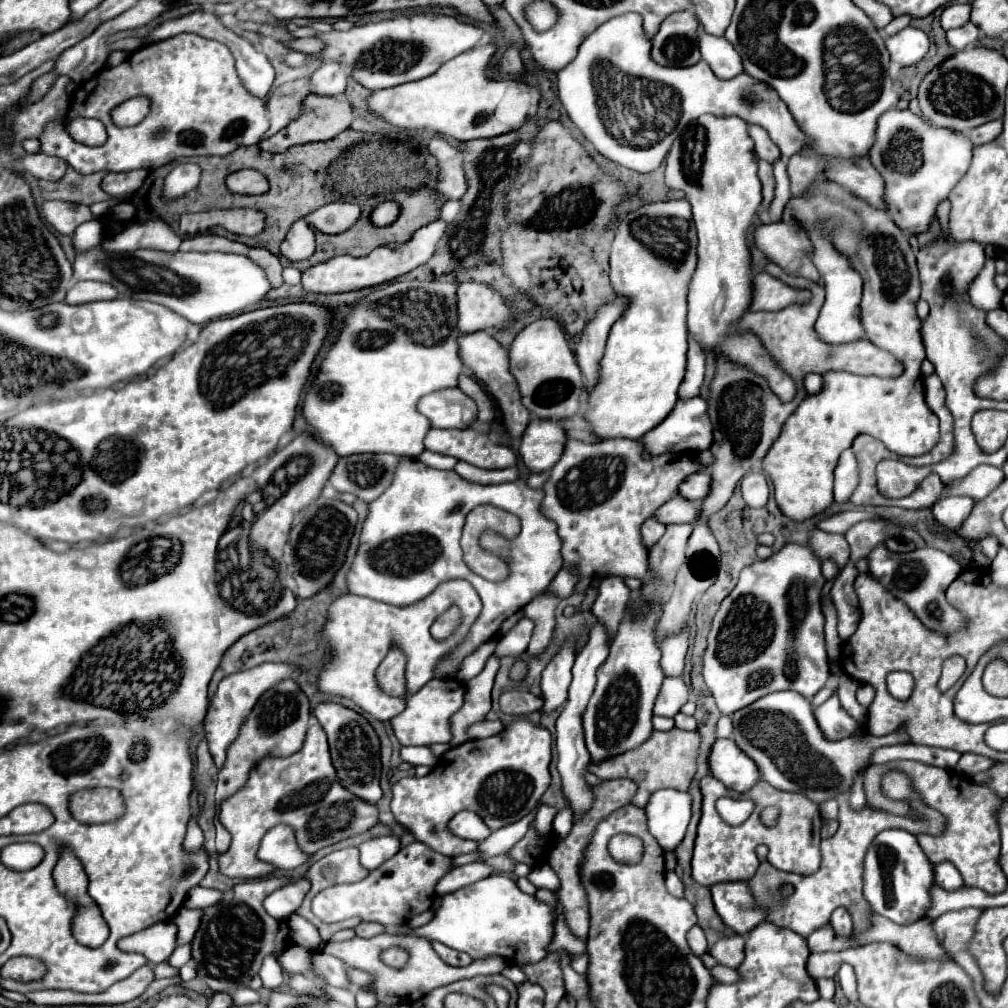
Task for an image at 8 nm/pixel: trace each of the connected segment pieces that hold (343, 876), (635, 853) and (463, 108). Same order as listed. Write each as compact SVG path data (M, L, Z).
M344 848L344 850L338 850L338 852L332 852L328 856L324 856L322 860L314 862L306 876L310 878L312 882L312 888L310 892L306 894L302 906L298 908L298 914L304 916L308 922L312 922L318 930L320 930L320 936L324 940L328 940L334 932L342 930L342 928L356 928L360 918L350 918L350 920L344 920L344 922L336 922L336 924L324 924L320 922L320 918L316 918L310 910L310 904L312 904L312 898L328 888L328 886L336 886L336 884L348 884L348 882L360 882L368 876L368 870L360 864L360 858L358 858L358 848Z
M617 834L611 838L608 850L617 862L633 865L641 860L644 846L637 837Z
M482 44L448 60L428 78L372 92L366 98L368 110L396 128L432 130L460 142L512 132L536 114L540 92L518 80L490 80L488 70L494 52L494 44Z

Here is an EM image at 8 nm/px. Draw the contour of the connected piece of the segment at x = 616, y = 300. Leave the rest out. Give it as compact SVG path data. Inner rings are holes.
M614 294L612 300L604 302L604 306L596 310L592 322L584 326L580 342L576 344L576 358L578 358L578 366L586 378L588 388L592 388L598 380L598 362L604 354L610 326L616 322L616 318L620 318L620 314L626 308L628 308L628 298L620 298L618 294Z

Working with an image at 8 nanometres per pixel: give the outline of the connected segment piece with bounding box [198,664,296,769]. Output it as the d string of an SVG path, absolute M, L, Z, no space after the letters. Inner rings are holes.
M260 664L260 666L250 669L250 672L236 672L236 674L230 674L228 678L222 678L222 682L220 682L216 694L212 696L210 706L204 714L204 720L198 728L200 734L204 734L204 738L208 738L208 744L210 744L210 750L212 750L212 756L214 756L214 762L218 769L222 767L222 762L226 758L226 748L236 738L244 718L256 704L258 696L278 684L280 680L290 678L294 672L296 672L296 668L286 666L286 664Z

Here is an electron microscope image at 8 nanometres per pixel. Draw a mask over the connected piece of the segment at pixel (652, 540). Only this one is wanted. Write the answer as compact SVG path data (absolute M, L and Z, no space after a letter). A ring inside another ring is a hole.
M648 518L642 528L640 528L640 534L642 534L642 542L646 546L646 550L650 550L664 534L664 524L656 522L656 518Z

